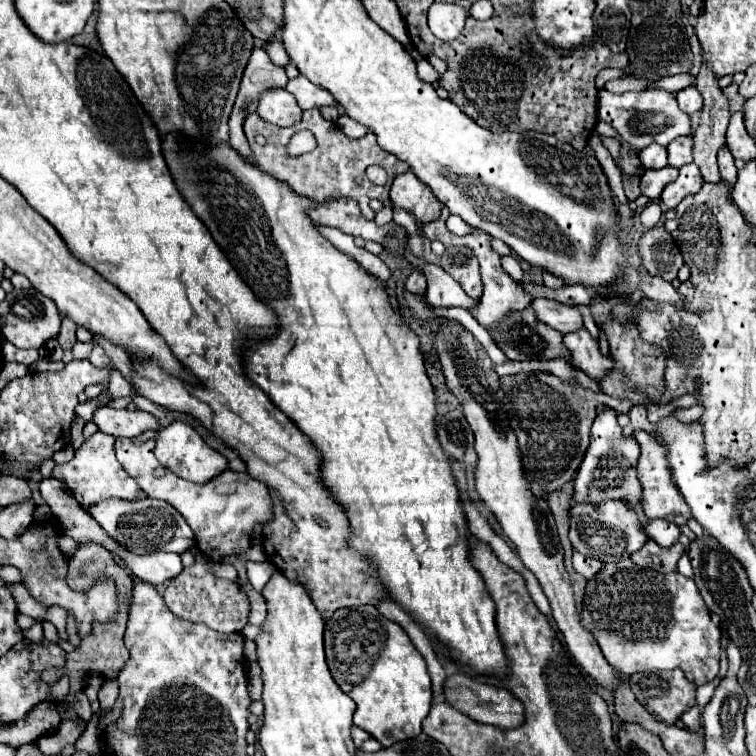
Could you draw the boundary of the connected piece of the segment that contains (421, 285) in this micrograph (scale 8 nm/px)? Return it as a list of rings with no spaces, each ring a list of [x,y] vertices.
[[[411,266],[411,274],[409,274],[407,282],[405,282],[405,288],[409,292],[415,292],[415,294],[425,292],[425,274],[421,272],[419,266]]]

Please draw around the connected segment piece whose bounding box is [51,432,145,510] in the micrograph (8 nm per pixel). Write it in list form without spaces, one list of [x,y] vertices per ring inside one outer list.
[[[95,432],[93,436],[89,436],[81,448],[75,452],[73,460],[65,462],[65,464],[57,464],[51,472],[53,478],[61,480],[69,492],[77,498],[77,502],[89,510],[91,504],[97,504],[105,498],[127,498],[127,500],[137,500],[137,498],[145,498],[145,492],[139,488],[137,480],[131,478],[125,468],[119,464],[119,460],[115,458],[115,438],[103,432]]]

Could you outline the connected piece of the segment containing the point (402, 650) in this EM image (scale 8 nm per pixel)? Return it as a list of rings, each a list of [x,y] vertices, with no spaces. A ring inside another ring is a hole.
[[[369,604],[339,608],[325,622],[325,656],[335,682],[357,704],[357,710],[353,714],[355,726],[367,730],[383,746],[391,746],[399,740],[415,738],[421,734],[421,722],[427,718],[431,708],[431,678],[423,656],[415,650],[409,636],[399,624],[381,616],[377,608]]]

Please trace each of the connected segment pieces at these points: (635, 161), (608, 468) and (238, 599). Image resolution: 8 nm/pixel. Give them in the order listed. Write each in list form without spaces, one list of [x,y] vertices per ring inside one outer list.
[[[625,148],[621,150],[621,166],[623,166],[623,172],[625,172],[625,174],[635,174],[635,170],[637,170],[639,164],[641,164],[641,162],[639,162],[639,156],[629,154]]]
[[[607,410],[599,414],[593,422],[591,428],[591,444],[587,448],[587,454],[583,458],[583,464],[579,466],[577,478],[575,478],[575,492],[573,492],[573,502],[591,502],[597,504],[605,498],[615,498],[615,500],[629,500],[633,510],[641,516],[643,520],[643,510],[641,510],[641,484],[635,474],[639,458],[639,446],[633,436],[625,436],[621,426],[617,424],[615,412]]]
[[[199,554],[195,566],[183,568],[183,572],[169,582],[163,594],[165,604],[175,616],[185,618],[189,622],[205,624],[217,632],[241,632],[243,626],[247,624],[249,600],[235,582],[217,580],[211,574],[211,568],[213,568],[213,562],[209,562]]]

